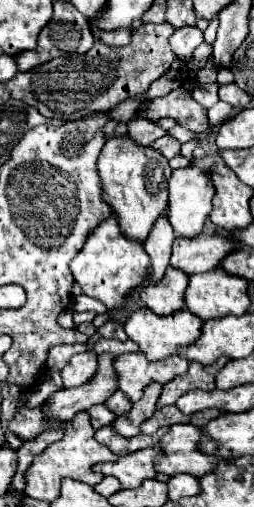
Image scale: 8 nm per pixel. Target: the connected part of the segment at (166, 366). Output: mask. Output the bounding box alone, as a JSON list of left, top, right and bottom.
[115,352,189,402]

